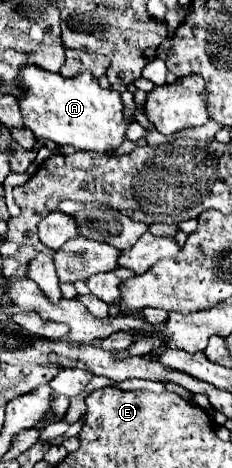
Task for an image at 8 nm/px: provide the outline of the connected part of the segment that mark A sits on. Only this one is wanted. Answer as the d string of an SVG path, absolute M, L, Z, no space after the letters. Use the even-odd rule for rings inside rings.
M25 66L19 74L19 82L27 88L25 98L19 100L19 108L23 112L25 126L29 126L37 138L103 156L111 156L111 152L123 144L131 118L123 112L125 106L119 92L111 88L103 90L91 72L63 78L61 74L47 72L39 66Z

